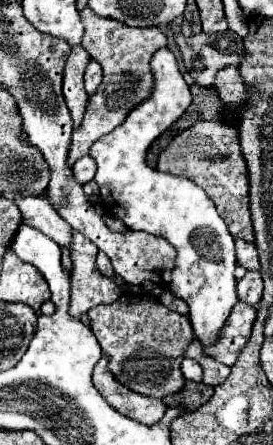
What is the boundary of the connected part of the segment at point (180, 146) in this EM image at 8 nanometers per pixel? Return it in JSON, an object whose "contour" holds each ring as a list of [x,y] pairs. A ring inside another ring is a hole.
{"contour":[[[199,121],[193,127],[181,131],[167,149],[159,155],[157,169],[187,177],[215,203],[219,215],[227,223],[231,235],[235,239],[253,241],[253,225],[251,225],[251,213],[249,213],[249,181],[247,181],[247,165],[239,147],[239,135],[233,127],[221,123],[221,121]]]}

